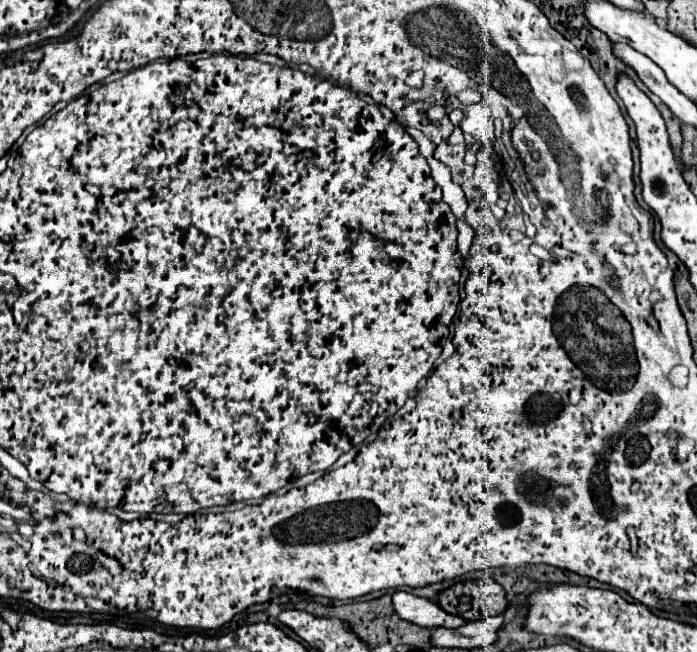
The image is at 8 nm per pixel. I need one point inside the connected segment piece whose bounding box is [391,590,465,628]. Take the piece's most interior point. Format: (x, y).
(421, 611)

